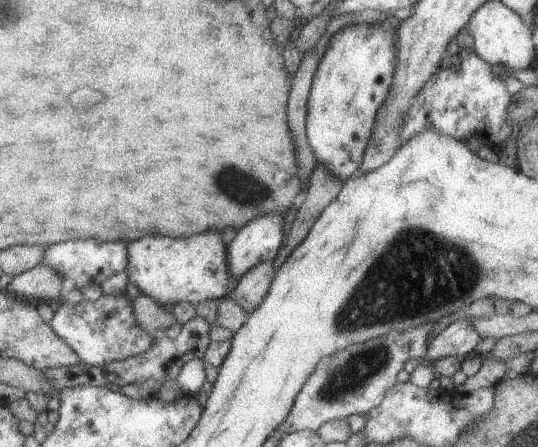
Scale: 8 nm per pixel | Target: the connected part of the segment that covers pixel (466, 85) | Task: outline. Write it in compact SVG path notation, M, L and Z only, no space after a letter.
M461 50L456 62L451 69L439 69L411 101L409 113L403 115L399 127L401 141L406 142L427 127L435 127L445 135L468 143L469 149L476 152L483 145L503 146L511 137L514 126L507 123L507 113L512 95L504 80L493 75L491 64L475 52Z

